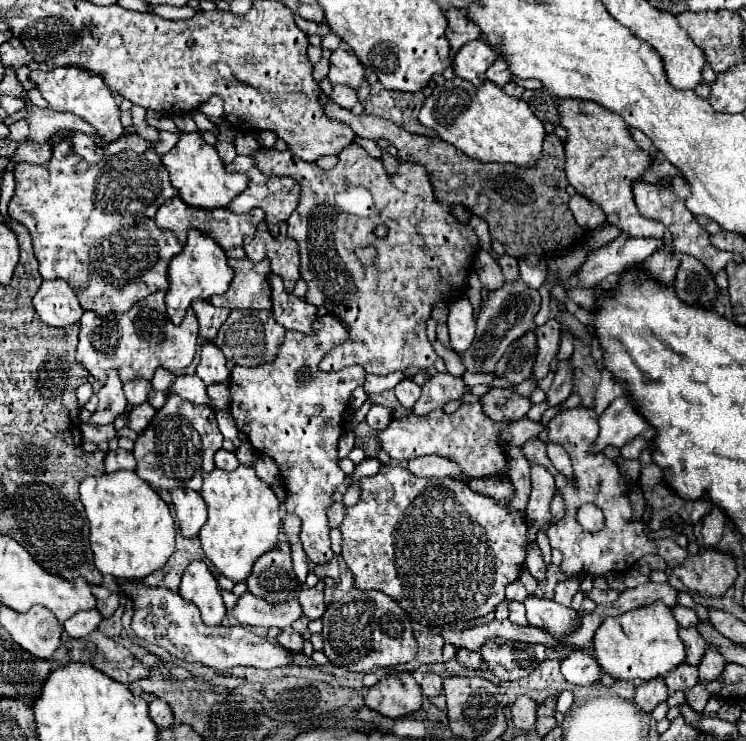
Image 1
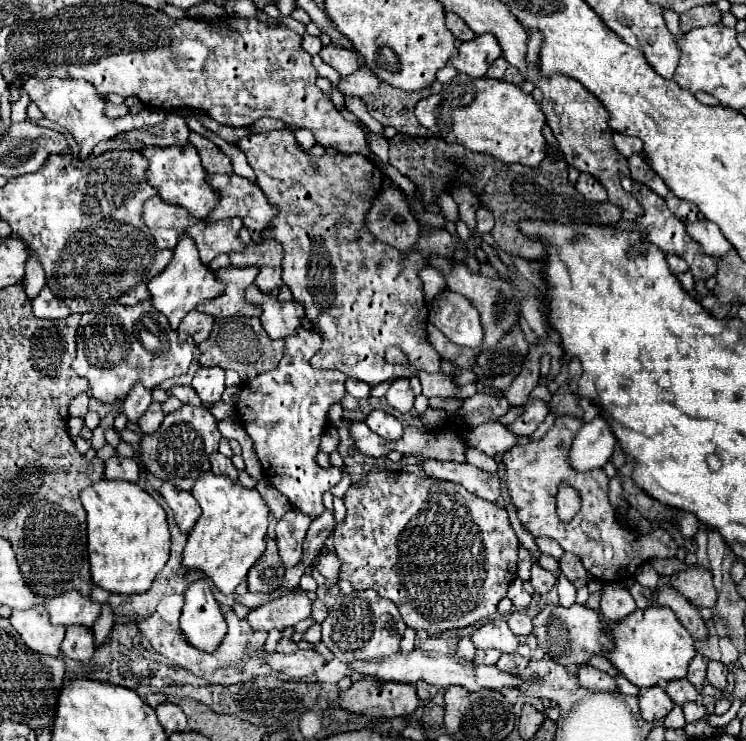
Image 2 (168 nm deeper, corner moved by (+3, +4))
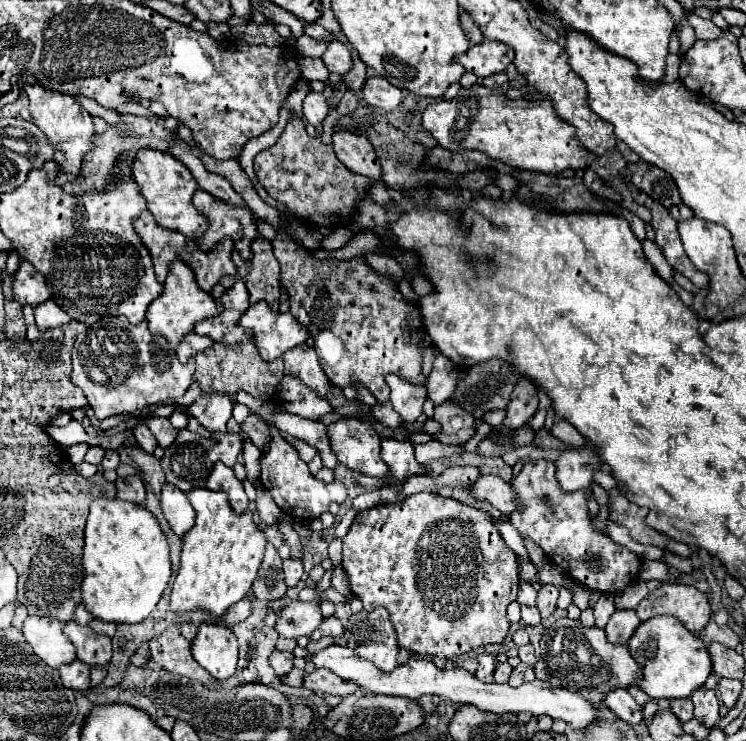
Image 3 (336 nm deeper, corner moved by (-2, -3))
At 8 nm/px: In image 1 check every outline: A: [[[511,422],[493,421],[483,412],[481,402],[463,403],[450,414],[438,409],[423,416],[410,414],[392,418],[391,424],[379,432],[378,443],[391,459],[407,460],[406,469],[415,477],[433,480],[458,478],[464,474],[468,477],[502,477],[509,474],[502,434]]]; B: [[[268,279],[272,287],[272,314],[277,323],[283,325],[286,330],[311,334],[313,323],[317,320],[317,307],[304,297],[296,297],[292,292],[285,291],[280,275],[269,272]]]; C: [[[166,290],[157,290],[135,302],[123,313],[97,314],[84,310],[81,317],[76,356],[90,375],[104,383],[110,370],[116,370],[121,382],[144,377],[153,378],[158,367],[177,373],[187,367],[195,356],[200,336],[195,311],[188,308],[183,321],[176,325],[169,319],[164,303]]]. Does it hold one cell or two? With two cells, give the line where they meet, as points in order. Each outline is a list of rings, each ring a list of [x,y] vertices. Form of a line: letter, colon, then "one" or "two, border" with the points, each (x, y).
A: two, border (407, 460), (413, 456), (434, 453), (450, 459), (463, 474)
B: one
C: one

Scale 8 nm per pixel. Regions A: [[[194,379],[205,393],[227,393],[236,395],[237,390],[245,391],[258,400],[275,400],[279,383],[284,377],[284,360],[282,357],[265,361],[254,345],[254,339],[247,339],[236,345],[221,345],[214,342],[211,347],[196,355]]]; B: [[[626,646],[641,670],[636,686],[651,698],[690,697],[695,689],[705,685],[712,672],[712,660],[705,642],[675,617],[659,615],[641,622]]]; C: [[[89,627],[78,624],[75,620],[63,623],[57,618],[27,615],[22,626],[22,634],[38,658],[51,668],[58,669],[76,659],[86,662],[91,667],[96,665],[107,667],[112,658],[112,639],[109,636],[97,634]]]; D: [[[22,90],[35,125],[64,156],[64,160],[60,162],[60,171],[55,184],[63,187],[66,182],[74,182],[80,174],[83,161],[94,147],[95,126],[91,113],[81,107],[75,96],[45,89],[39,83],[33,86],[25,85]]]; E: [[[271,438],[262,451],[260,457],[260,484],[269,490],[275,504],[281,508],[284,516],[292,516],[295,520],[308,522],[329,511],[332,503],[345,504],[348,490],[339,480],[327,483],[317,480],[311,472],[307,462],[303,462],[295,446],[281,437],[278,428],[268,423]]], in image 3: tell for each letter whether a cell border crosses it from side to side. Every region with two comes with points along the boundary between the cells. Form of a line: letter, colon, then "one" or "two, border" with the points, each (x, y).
A: one
B: one
C: two, border (64, 623), (63, 632), (74, 646), (76, 658)
D: one
E: one

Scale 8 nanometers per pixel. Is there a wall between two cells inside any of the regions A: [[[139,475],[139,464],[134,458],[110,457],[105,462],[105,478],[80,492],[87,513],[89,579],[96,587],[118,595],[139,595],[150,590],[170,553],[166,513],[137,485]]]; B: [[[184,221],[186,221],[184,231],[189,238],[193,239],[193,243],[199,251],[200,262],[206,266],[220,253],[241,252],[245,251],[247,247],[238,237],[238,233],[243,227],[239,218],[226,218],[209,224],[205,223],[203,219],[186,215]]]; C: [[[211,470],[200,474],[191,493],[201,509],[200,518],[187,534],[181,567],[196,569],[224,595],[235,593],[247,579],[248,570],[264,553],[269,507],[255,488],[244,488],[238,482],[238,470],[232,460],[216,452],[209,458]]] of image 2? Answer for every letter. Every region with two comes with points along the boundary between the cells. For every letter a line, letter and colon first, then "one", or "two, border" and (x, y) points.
A: two, border (104, 478), (120, 479), (135, 483)
B: one
C: two, border (211, 469), (214, 474), (225, 474), (234, 482), (237, 482)

